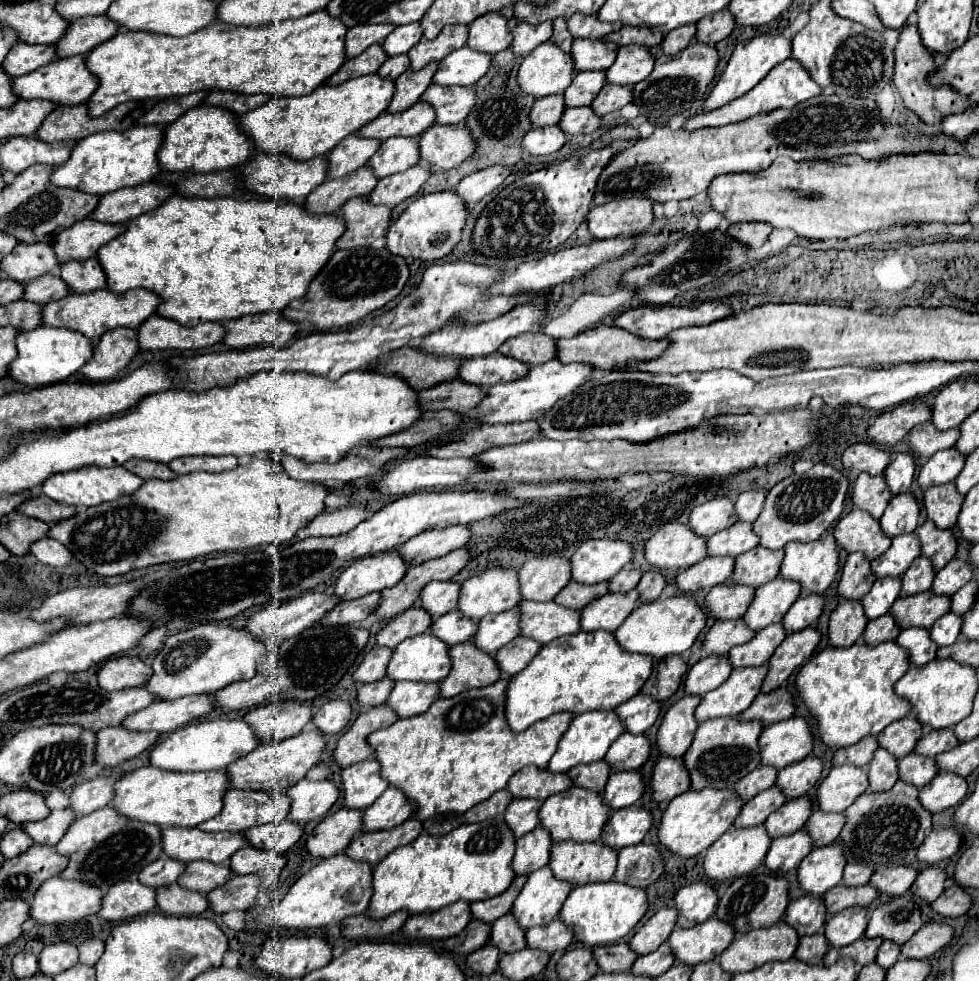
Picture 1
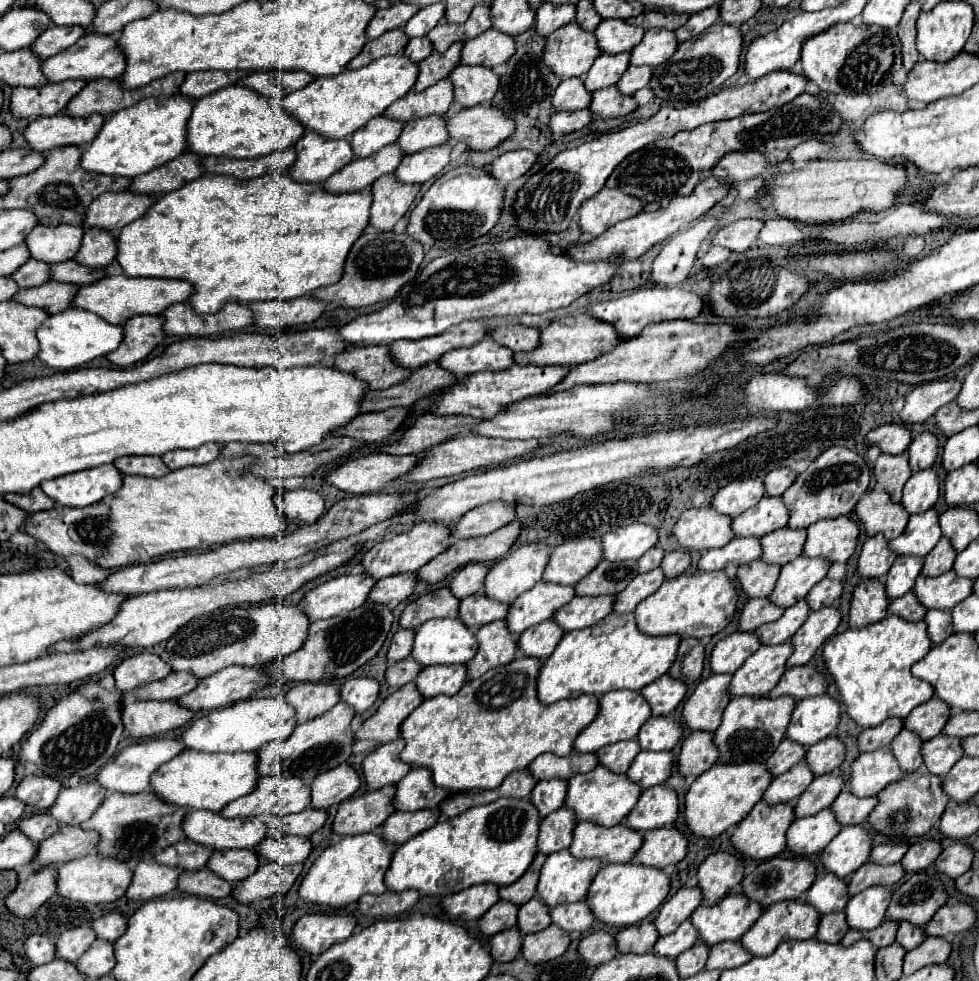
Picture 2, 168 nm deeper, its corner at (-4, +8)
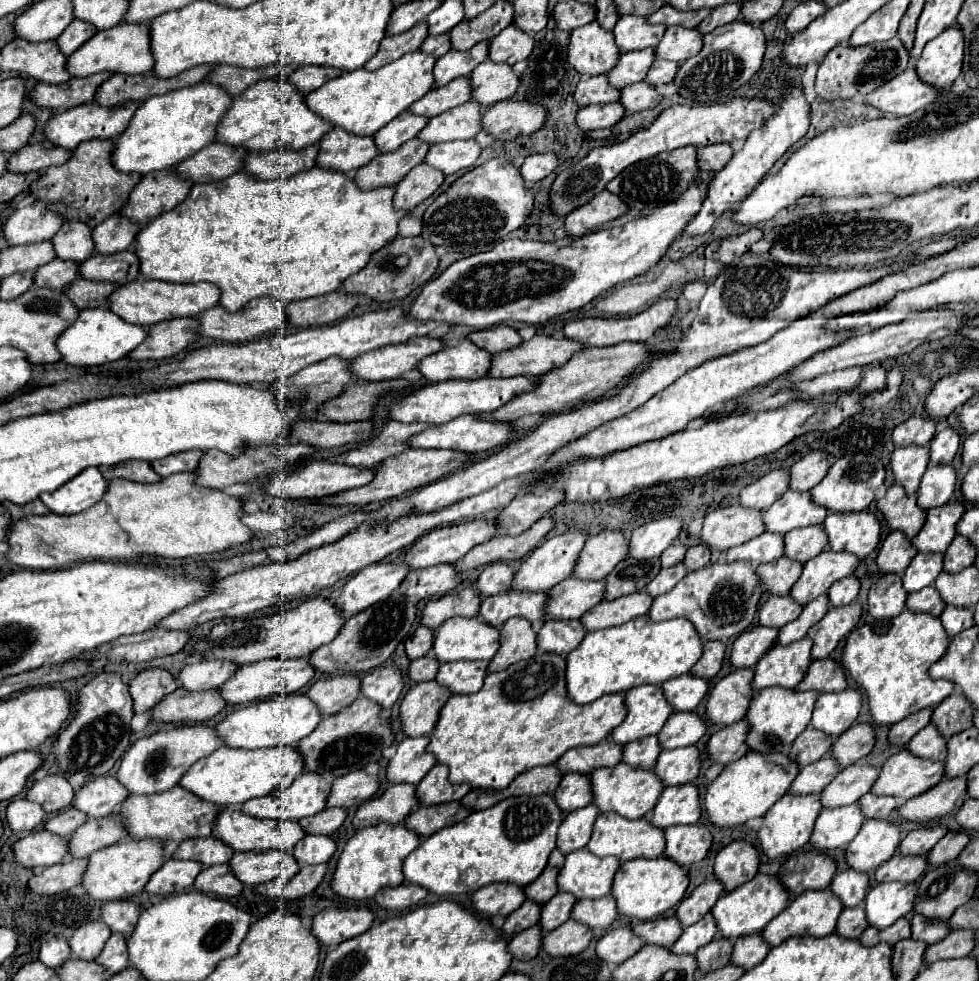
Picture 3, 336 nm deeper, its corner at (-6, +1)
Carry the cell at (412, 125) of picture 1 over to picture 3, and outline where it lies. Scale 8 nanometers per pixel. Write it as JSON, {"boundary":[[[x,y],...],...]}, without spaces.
{"boundary":[[[455,78],[447,86],[429,90],[421,100],[417,100],[409,106],[409,112],[417,114],[417,116],[427,114],[425,118],[433,118],[459,104],[469,102],[469,98],[471,98],[471,88],[469,88],[467,78]]]}

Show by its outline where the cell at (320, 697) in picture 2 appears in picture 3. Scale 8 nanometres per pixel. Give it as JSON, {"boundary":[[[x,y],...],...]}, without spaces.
{"boundary":[[[333,676],[317,680],[305,696],[315,702],[321,716],[333,716],[347,708],[359,696],[359,676]]]}

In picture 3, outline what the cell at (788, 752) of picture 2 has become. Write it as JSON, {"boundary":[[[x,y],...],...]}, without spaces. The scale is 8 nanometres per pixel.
{"boundary":[[[807,726],[803,734],[799,734],[797,740],[793,742],[789,750],[789,758],[797,762],[799,768],[803,768],[823,758],[831,750],[831,744],[833,744],[833,738],[827,738],[825,734],[819,734],[819,730],[815,730],[813,726]]]}

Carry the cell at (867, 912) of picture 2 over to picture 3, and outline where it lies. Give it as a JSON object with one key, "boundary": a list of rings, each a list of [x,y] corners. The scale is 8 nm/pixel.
{"boundary":[[[903,882],[877,884],[863,902],[869,926],[877,930],[889,928],[897,918],[911,912],[913,896],[915,896],[915,884],[903,884]]]}

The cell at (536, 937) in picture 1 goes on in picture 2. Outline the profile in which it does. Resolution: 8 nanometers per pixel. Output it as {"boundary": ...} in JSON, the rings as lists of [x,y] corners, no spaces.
{"boundary":[[[575,901],[569,905],[563,903],[561,907],[553,907],[551,919],[567,933],[585,933],[597,921],[597,917],[593,915],[593,911],[589,911],[589,905],[585,901]]]}

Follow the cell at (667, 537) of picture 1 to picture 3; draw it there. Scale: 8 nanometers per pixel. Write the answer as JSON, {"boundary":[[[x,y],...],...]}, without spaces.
{"boundary":[[[741,506],[717,508],[703,520],[703,528],[699,534],[701,544],[721,552],[745,544],[763,532],[761,516],[763,512],[747,510]]]}

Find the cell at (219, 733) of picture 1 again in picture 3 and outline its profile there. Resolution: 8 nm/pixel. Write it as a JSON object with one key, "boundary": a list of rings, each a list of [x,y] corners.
{"boundary":[[[291,694],[291,696],[275,696],[269,700],[259,700],[255,704],[243,706],[229,716],[221,724],[215,726],[215,732],[223,740],[223,746],[229,748],[243,748],[243,750],[255,750],[255,748],[275,748],[275,746],[293,746],[307,734],[311,734],[321,720],[321,714],[315,704],[303,694]]]}

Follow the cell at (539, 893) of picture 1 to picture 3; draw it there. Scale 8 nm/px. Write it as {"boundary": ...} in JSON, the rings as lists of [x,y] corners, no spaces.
{"boundary":[[[585,848],[565,856],[565,864],[557,876],[559,892],[569,892],[577,900],[603,898],[611,892],[611,882],[619,860],[607,856],[599,858]]]}

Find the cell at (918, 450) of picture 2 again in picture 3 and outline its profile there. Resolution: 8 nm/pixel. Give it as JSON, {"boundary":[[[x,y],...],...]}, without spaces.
{"boundary":[[[951,428],[941,430],[935,434],[935,438],[929,442],[929,464],[941,466],[949,464],[959,448],[959,434]]]}

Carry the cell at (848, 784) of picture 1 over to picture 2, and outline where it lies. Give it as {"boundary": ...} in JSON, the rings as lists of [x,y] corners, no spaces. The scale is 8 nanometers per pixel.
{"boundary":[[[889,747],[861,753],[851,771],[851,793],[857,797],[873,797],[893,781],[901,781],[903,771]]]}

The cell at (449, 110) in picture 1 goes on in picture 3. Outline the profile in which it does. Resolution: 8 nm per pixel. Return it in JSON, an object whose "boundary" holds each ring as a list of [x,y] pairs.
{"boundary":[[[481,62],[471,74],[471,100],[481,106],[493,106],[515,94],[519,80],[511,66],[497,62]]]}

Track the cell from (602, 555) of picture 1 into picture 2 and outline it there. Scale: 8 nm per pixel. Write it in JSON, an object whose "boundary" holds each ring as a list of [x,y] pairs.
{"boundary":[[[631,523],[603,535],[603,557],[607,561],[639,559],[659,539],[659,531],[645,523]]]}

